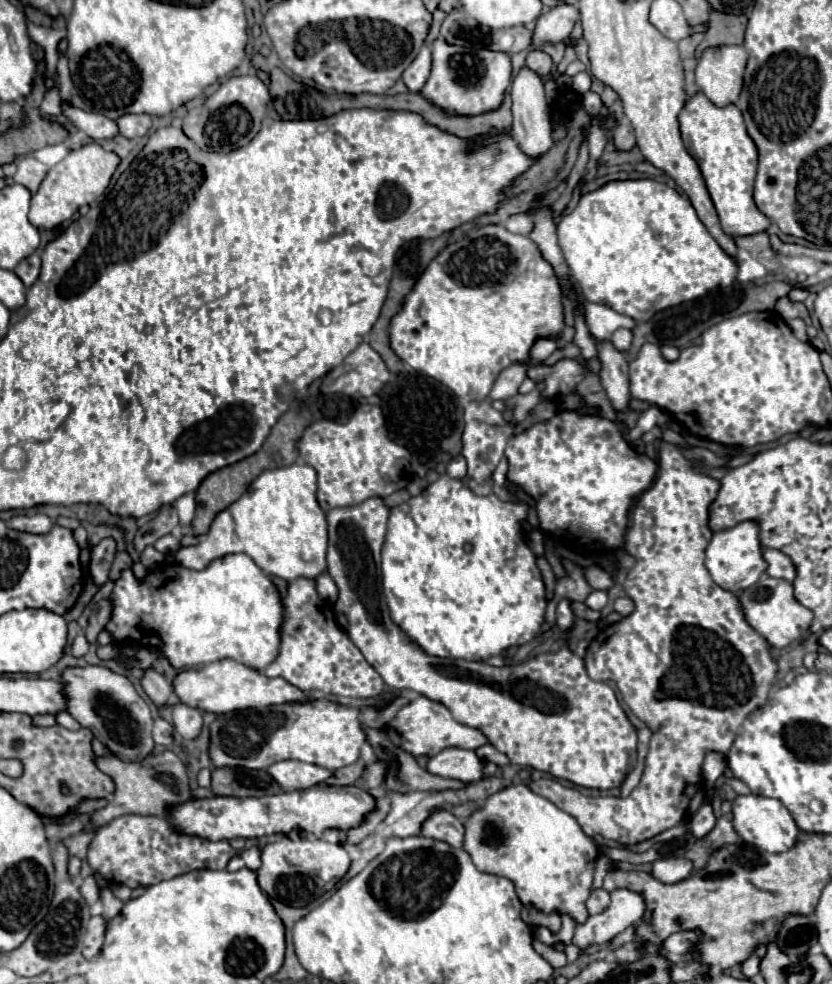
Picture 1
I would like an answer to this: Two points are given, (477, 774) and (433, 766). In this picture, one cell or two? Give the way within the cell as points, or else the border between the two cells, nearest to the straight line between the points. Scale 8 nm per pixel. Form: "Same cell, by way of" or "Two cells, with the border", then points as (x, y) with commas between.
Same cell, by way of (455, 770)

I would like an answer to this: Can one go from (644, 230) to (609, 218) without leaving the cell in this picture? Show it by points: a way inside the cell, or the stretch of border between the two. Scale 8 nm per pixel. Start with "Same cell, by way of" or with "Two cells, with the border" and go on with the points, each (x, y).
Same cell, by way of (625, 225)

